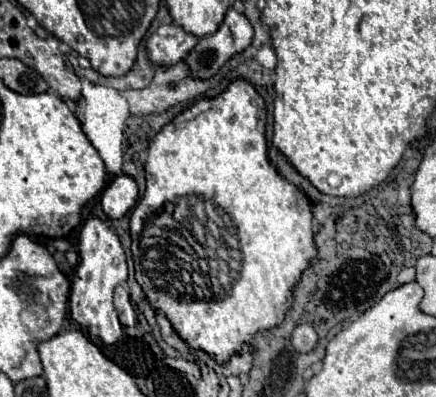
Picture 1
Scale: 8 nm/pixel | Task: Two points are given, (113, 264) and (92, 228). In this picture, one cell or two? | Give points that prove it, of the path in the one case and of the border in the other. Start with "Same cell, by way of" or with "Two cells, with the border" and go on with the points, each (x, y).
Same cell, by way of (115, 262), (116, 247), (100, 226), (93, 223)

